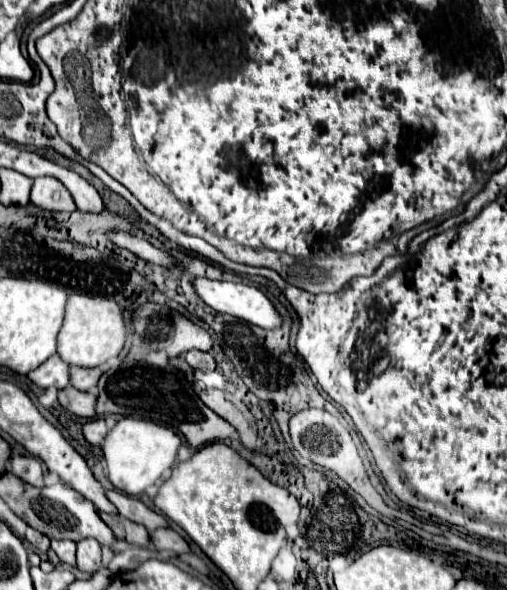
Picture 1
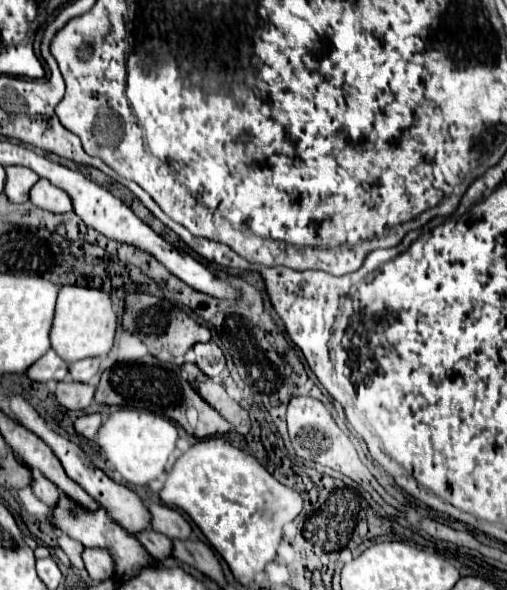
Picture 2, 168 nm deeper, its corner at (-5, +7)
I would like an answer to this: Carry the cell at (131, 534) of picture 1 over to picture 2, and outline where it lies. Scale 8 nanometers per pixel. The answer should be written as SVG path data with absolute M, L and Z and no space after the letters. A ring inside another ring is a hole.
M144 530L138 534L138 540L156 560L164 560L164 558L172 556L172 540L166 538L164 534L158 534L154 530Z

